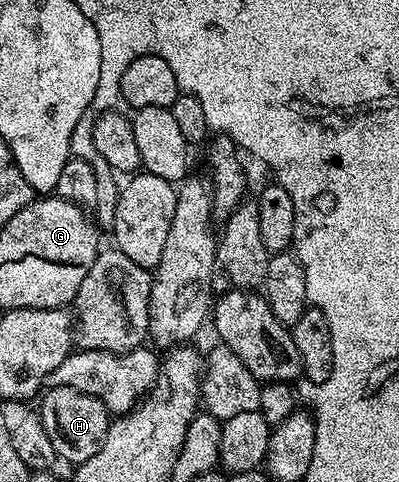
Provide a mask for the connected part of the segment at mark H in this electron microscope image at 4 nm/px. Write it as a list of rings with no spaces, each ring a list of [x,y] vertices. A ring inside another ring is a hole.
[[[68,386],[50,387],[42,398],[43,403],[37,407],[37,413],[41,424],[45,424],[45,436],[49,436],[49,440],[53,440],[56,455],[62,461],[64,458],[65,461],[71,462],[70,464],[89,460],[89,456],[93,456],[93,452],[97,452],[97,448],[101,448],[107,435],[107,429],[110,428],[113,421],[105,404],[101,404],[101,400],[97,400],[97,396],[77,392],[77,388]]]

